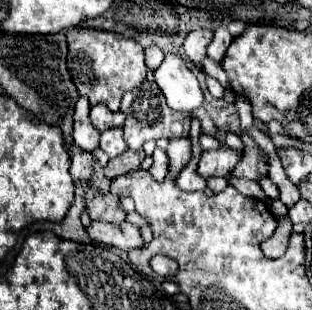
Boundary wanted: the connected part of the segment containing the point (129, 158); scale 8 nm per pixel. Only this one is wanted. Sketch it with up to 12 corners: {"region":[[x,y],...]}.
{"region":[[127,149],[107,163],[105,177],[113,179],[141,165],[139,151]]}

